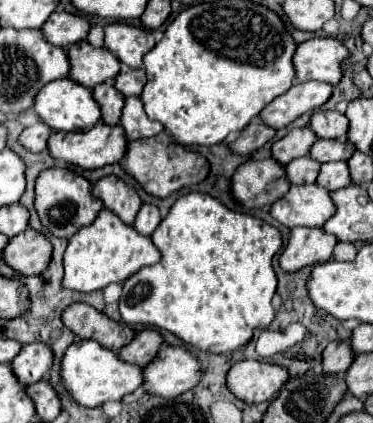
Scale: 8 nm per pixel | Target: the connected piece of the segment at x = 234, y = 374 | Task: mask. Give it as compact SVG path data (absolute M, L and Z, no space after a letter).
M257 360L237 362L227 372L229 392L245 404L259 404L273 400L273 396L287 382L287 370L283 366L265 364Z

